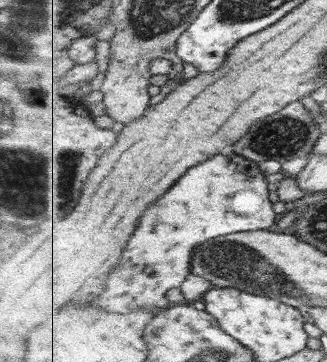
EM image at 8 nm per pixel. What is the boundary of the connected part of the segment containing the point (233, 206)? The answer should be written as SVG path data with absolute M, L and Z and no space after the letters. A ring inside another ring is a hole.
M238 153L217 154L193 166L163 194L162 200L158 199L145 210L145 216L137 228L138 234L134 234L126 248L126 258L122 258L118 270L110 274L110 282L106 284L104 294L95 303L120 314L130 314L136 310L151 311L154 308L166 309L170 302L167 292L180 289L182 282L192 274L191 262L198 246L227 234L266 230L276 224L280 216L275 211L275 202L270 200L270 188L266 174L260 170L260 163Z

